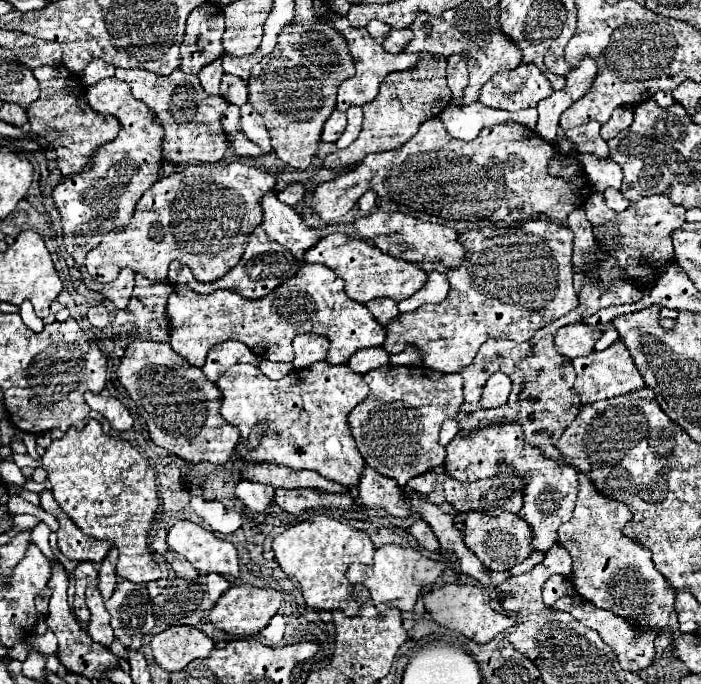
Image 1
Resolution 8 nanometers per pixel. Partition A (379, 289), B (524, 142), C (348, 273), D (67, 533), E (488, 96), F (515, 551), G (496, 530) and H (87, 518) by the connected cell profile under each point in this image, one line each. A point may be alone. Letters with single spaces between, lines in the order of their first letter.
A C
B
D
E
F G
H

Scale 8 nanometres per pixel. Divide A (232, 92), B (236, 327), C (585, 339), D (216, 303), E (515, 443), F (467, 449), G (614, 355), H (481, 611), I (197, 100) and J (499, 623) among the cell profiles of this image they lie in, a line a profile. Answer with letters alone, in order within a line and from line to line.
A
B D
C
E F
G
H J
I

